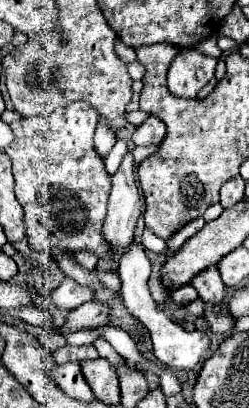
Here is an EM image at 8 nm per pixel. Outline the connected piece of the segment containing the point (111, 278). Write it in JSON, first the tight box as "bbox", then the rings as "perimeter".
{"bbox":[96,269,122,299],"perimeter":[[[96,269],[96,275],[98,275],[98,279],[112,291],[112,293],[116,293],[120,299],[122,299],[122,295],[120,295],[120,275],[118,273],[114,273],[114,271],[106,271],[106,269]]]}

